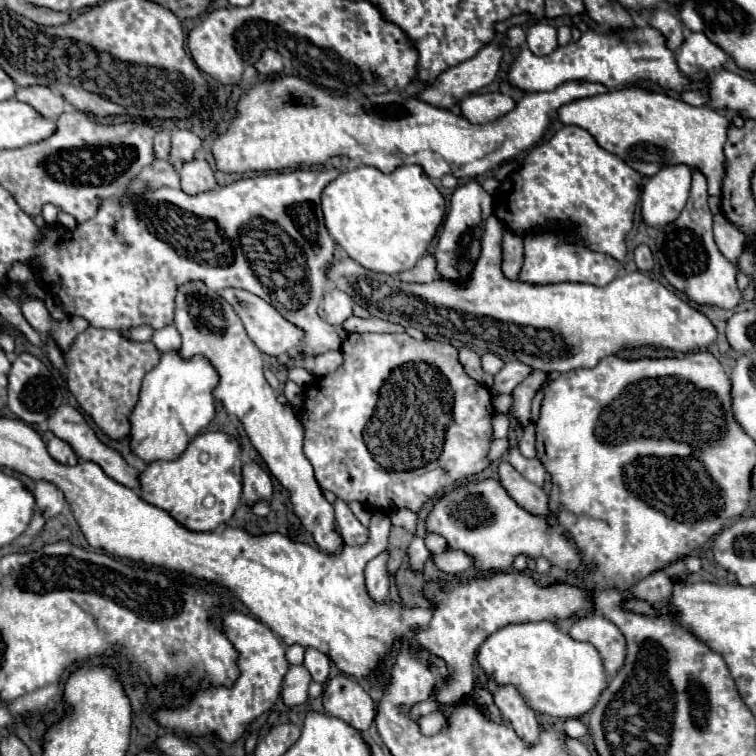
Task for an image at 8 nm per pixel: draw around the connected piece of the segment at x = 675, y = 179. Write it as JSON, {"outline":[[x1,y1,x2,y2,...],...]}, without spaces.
{"outline":[[666,165,662,167,654,177,646,179,642,189,642,217,648,225,664,225,676,219,680,211,684,209,684,203,690,193,690,181,692,181,692,169,688,165]]}

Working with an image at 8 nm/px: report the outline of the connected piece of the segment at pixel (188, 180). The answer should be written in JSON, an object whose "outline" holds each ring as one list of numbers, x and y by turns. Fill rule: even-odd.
{"outline":[[202,157,190,161,182,167,180,179,182,179,182,191,188,195,198,195,198,193,204,193,204,191,218,187,212,167]]}

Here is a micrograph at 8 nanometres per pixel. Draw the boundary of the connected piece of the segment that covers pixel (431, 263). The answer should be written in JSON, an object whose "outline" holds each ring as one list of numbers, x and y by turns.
{"outline":[[426,253,426,255,420,259,420,263,416,263,414,269,402,271,398,277,400,277,402,281,406,281,406,283,430,283,430,281,434,281,434,279,438,277,436,257,430,255,430,253]]}

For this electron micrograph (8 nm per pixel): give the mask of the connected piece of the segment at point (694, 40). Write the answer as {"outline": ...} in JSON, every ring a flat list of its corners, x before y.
{"outline":[[692,33,676,51,676,63,684,75,692,75,696,71,712,73,722,69,726,63,726,53,708,41,704,33]]}

